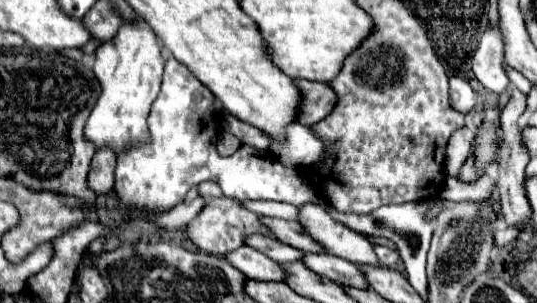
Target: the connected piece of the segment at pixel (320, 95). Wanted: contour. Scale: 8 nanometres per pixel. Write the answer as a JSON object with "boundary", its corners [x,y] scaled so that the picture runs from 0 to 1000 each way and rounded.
{"boundary":[[[549,261],[549,287],[557,294],[561,314],[557,340],[561,373],[553,380],[553,406],[583,413],[616,373],[628,327],[616,287],[609,287],[605,274],[568,267],[568,261]]]}

